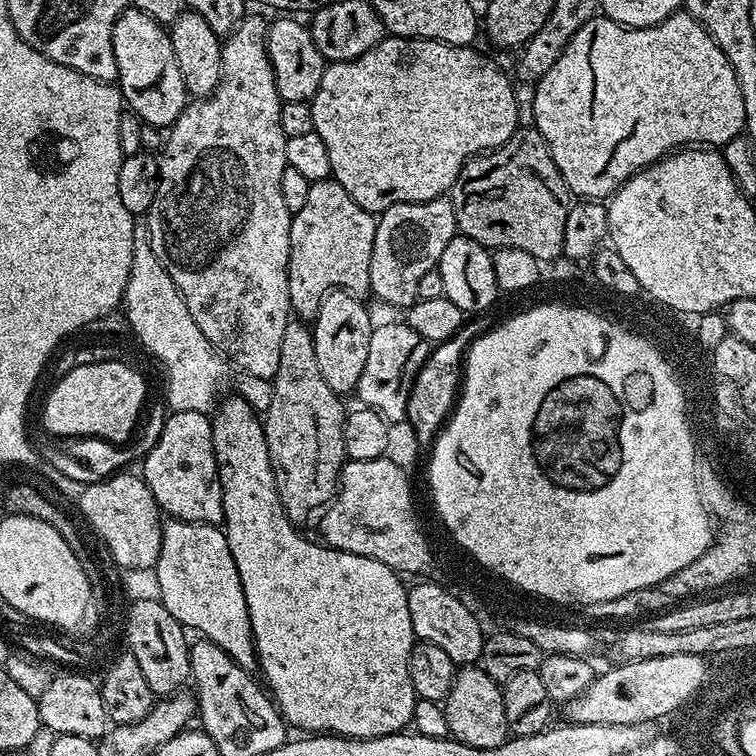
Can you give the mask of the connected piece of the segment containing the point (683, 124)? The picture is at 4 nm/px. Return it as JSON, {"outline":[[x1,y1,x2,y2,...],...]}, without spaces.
{"outline":[[683,10,666,18,666,22,649,28,627,28,602,14,593,16,581,26,578,34,574,34,574,38,570,38,562,54,558,54,558,62,554,62,554,66,550,66,550,70,546,70,546,74,542,74,539,80,535,81,534,87,533,114,536,120,534,127,542,134,569,193,573,197,585,200,607,201,608,197,623,186,635,172,649,168,651,164,669,155,673,150,679,150,685,146,723,146,744,132,746,110,742,106,742,90,738,90,738,78,734,78,734,70,730,62,726,54,718,50,714,38,710,38,706,29]]}

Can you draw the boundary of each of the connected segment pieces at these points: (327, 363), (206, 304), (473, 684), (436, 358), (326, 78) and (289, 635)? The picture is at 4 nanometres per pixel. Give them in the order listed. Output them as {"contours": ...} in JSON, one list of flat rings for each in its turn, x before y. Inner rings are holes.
{"contours":[[[333,290,320,302,320,313,311,325,314,354,318,354,318,370,326,378,326,386,337,394,355,393,358,378,366,367,366,353,370,351,370,334,374,319,368,313,365,301,347,290]],[[245,15,238,27,229,32,222,44,222,74,212,95,193,99,185,103,182,114,167,129,168,141,164,144,164,153,159,153,160,181,158,194,154,194,154,206,146,213,150,228,150,246,173,279,174,286,180,291,189,307,190,315,198,324,202,333,209,339,221,357,233,360,245,373,245,377,254,380,272,380,278,370,278,354,282,354,282,334,286,330,292,303,288,289,288,259,290,258,290,226,292,213,286,210,286,202,282,198,282,170,288,167,286,162,286,142,288,137,282,130,280,121,281,98,276,85,276,75,268,57,268,25,267,19,260,16]],[[464,666,457,671,450,694,443,701,451,739,475,748,497,748,510,739,506,706,501,685,479,666]],[[480,314,469,319,455,335,437,345,429,353,428,360,420,368,412,384,411,396,407,402,406,420,407,423,410,422,417,442,425,448,435,441,455,405,462,382,463,361,468,345,477,336,482,336,489,331,492,327,489,318,489,315]],[[388,34,382,42,378,42,378,46,374,46,374,50,366,50,366,54,358,58,338,60,325,67,322,82,318,82,318,90,310,101,314,114,312,130,318,134,318,138,322,138,322,142,326,142,326,151,330,153,331,179,338,181,342,190,346,190,346,194,350,194,350,198,358,202,358,206,362,206,367,212,379,214,398,202,430,202,434,198,451,193,467,160,502,146,514,135,519,122,516,88,508,81,507,74,478,49,476,46,443,44,441,40,422,40]],[[243,395,224,398,210,416,224,503,224,536,238,566,238,578,242,578,242,594,246,594,258,672,285,725,293,724,304,734,346,736,349,740,405,731,418,699,414,682,410,682,414,637,406,584,393,568,374,558,343,552,323,542,315,544,300,533,303,531,293,524,280,501,261,417]]]}

